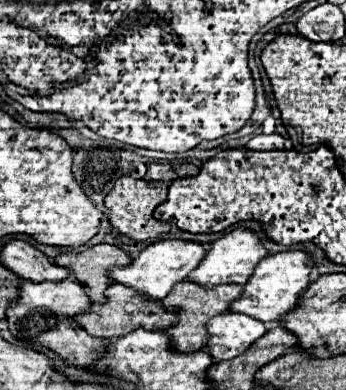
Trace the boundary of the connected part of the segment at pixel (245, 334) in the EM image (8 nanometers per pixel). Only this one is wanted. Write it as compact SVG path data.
M223 313L207 323L209 353L217 359L233 359L245 353L259 337L265 335L265 323L241 313Z

